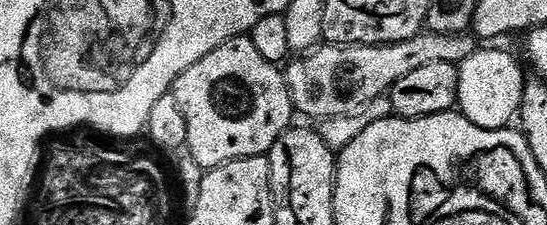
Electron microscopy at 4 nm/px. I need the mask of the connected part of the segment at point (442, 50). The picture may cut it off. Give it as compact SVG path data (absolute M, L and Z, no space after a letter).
M423 32L412 36L412 40L400 40L379 46L319 44L301 56L291 57L284 73L295 111L299 115L307 114L310 118L316 118L315 120L323 120L357 114L370 101L385 95L390 87L396 84L396 80L400 80L403 76L409 76L413 71L425 68L428 64L441 62L459 64L468 60L475 49L476 38L470 32L464 34Z

